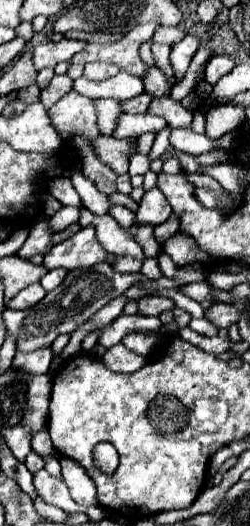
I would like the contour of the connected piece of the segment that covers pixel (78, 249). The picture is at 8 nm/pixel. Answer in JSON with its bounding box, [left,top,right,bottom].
[44,225,108,271]

